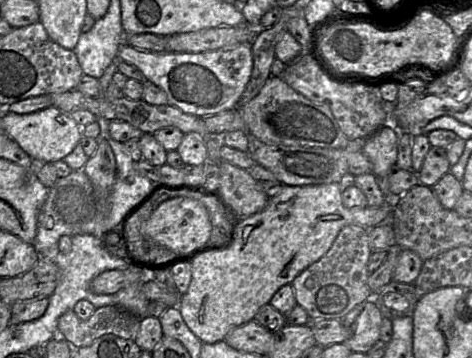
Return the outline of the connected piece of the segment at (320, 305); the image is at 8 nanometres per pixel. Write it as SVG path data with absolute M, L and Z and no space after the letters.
M357 225L344 227L328 252L292 281L296 303L306 310L310 320L341 320L357 305L373 297L367 283L370 275L367 265L372 253L368 231Z

